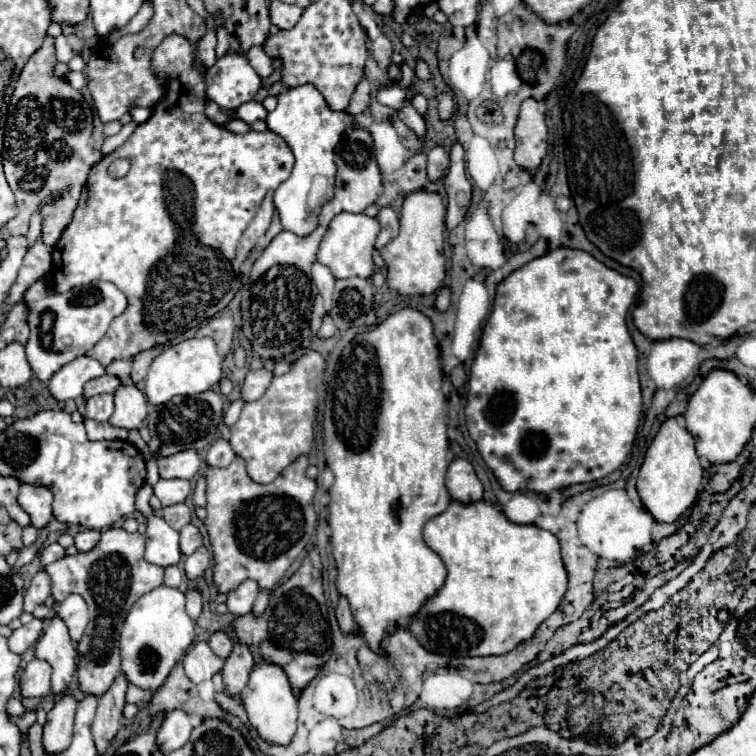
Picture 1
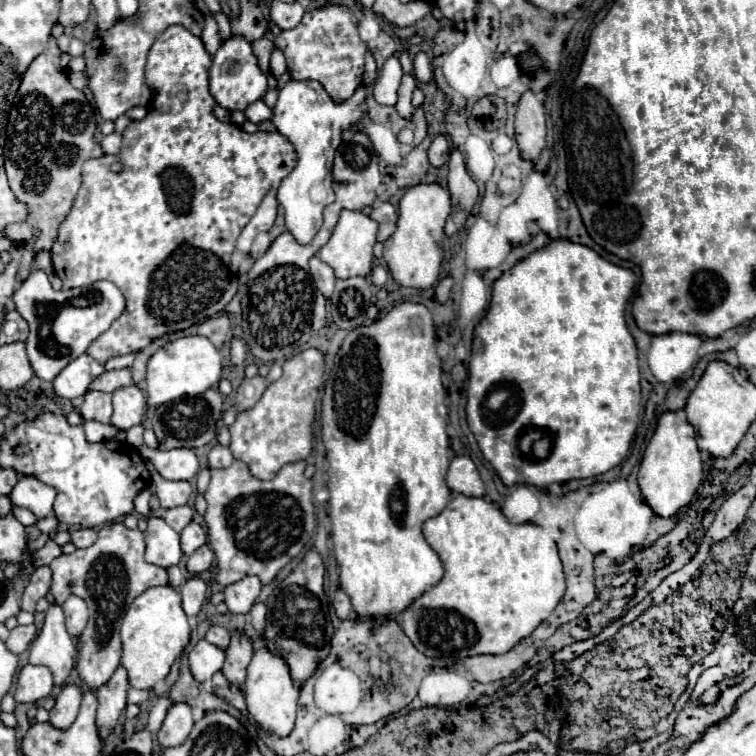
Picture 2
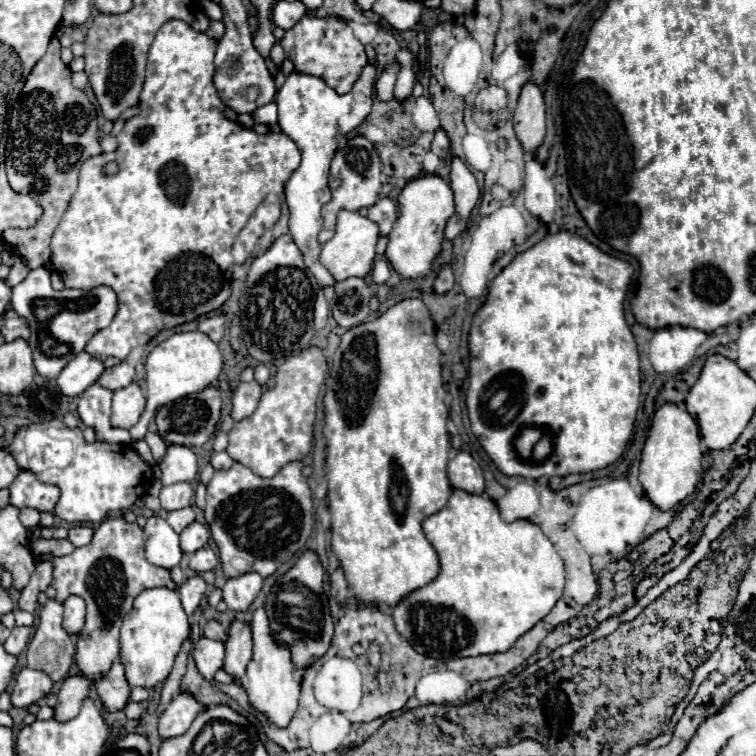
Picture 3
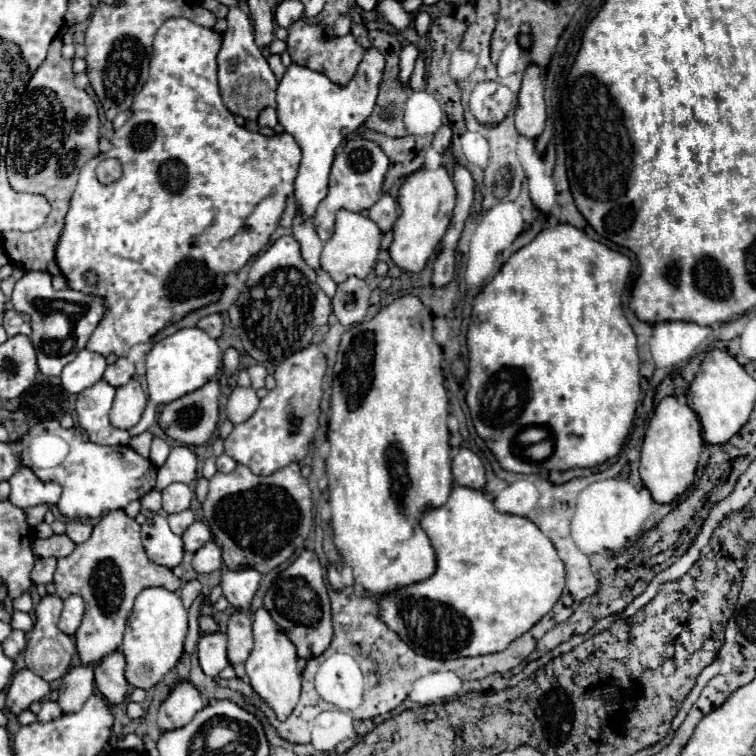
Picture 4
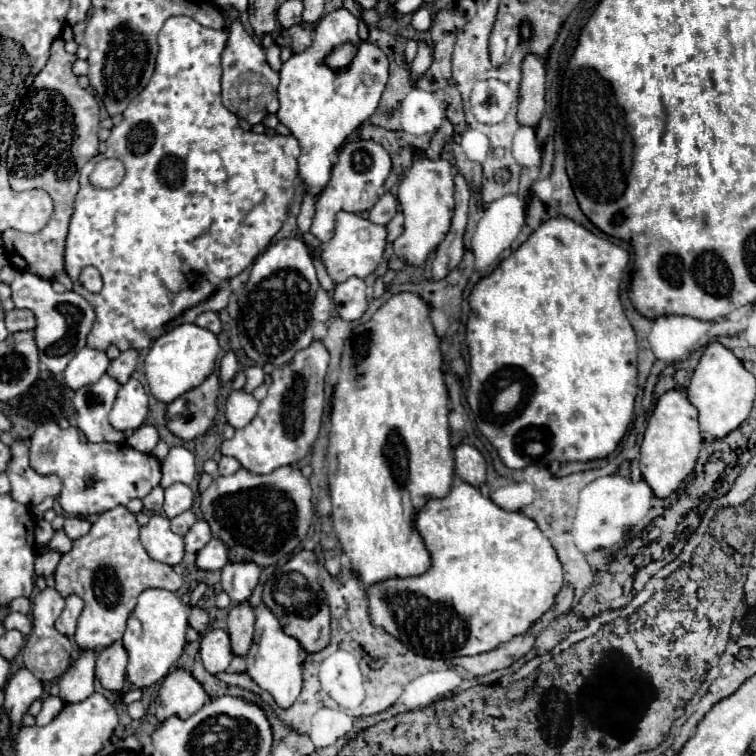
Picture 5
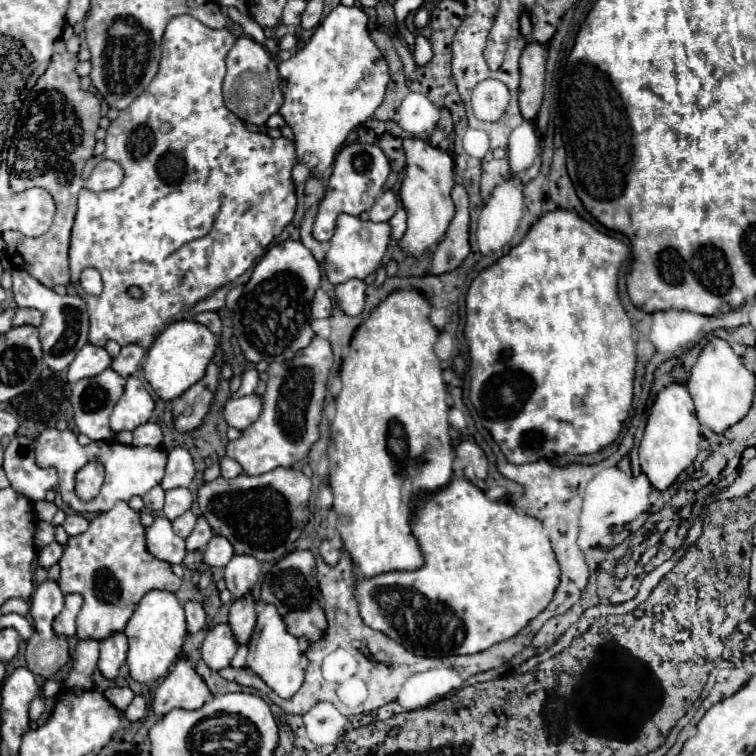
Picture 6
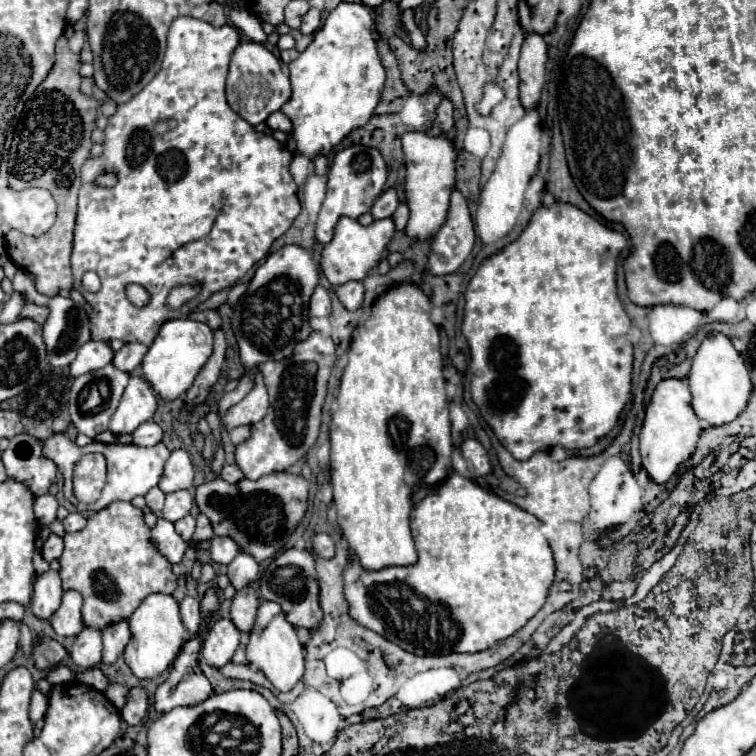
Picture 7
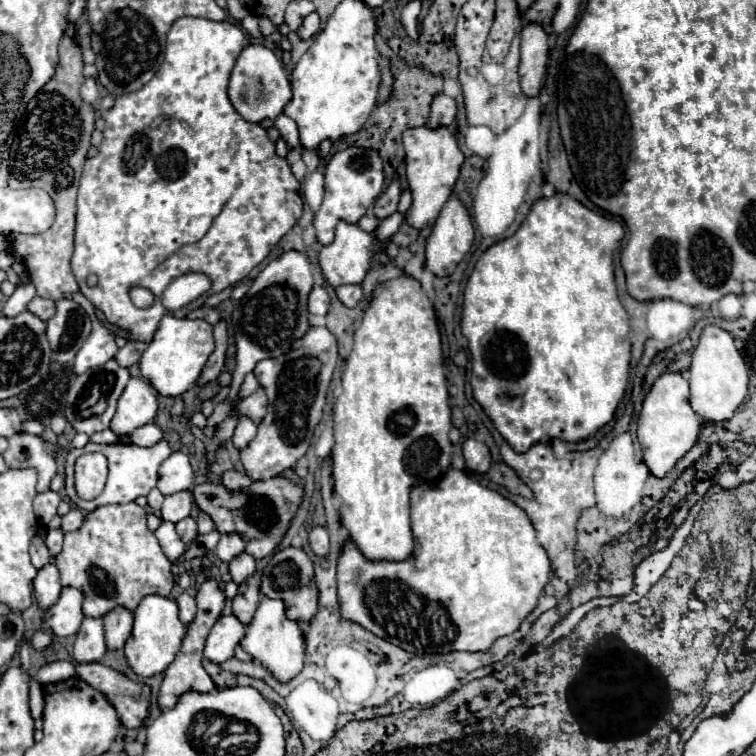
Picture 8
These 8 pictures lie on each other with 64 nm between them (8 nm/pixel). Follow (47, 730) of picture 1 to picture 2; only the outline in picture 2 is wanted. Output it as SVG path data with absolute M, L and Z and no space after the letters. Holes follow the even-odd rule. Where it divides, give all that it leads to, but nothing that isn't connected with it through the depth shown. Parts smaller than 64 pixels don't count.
M64 684L56 698L56 706L50 710L50 724L56 728L68 728L76 720L80 700L82 688L78 684Z

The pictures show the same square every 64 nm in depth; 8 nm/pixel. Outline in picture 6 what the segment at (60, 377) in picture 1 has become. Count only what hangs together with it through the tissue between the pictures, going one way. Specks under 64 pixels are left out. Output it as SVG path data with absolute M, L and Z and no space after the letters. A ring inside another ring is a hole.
M86 344L74 358L74 362L68 366L68 380L78 382L82 378L92 378L106 370L112 362L112 356L102 346Z

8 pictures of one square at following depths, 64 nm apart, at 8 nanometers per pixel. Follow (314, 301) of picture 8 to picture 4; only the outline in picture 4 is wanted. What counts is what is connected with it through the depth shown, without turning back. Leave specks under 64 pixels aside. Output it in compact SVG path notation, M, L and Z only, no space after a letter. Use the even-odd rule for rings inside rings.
M318 290L318 294L316 294L316 302L314 302L312 314L314 314L314 324L318 328L324 326L328 322L330 314L332 314L332 302L330 302L330 298L322 290Z

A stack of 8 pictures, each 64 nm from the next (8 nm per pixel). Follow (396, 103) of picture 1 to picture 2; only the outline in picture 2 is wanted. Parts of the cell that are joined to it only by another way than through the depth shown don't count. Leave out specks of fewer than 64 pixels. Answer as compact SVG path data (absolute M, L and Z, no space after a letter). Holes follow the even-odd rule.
M390 58L390 62L386 62L380 70L378 80L374 82L374 98L380 104L388 104L394 106L396 104L396 90L400 86L400 78L402 78L402 66L398 62L398 58Z

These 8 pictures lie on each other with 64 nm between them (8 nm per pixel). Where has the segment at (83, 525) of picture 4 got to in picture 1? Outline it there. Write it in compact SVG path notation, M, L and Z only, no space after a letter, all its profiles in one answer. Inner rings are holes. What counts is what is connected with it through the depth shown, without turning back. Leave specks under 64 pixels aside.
M80 530L74 534L74 546L78 550L92 550L100 540L100 530Z

